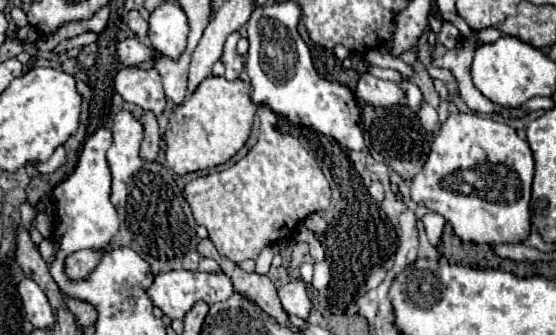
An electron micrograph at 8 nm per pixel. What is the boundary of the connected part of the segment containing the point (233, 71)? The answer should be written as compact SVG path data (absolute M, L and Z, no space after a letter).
M234 31L228 35L226 39L226 45L224 45L224 55L222 55L222 61L226 65L226 79L238 79L240 71L242 71L242 57L236 53L236 43L240 39L240 33Z

